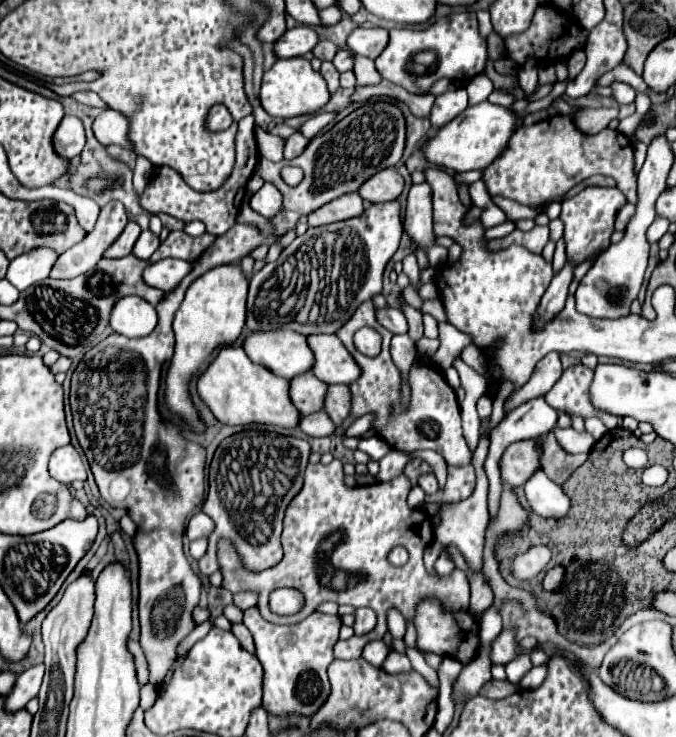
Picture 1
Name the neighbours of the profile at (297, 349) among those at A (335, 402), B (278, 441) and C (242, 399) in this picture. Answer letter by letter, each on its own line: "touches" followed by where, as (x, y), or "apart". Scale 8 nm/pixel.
A: apart
B: apart
C: touches (262, 365)

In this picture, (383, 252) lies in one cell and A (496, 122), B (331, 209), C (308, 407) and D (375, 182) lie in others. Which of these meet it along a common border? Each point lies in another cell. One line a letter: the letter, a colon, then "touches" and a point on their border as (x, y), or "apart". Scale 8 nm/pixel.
A: apart
B: touches (355, 216)
C: apart
D: touches (384, 202)

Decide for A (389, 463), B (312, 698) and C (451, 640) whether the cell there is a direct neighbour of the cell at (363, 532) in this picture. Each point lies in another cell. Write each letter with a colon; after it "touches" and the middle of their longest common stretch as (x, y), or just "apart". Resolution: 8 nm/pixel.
A: touches (391, 479)
B: touches (280, 624)
C: touches (418, 607)

